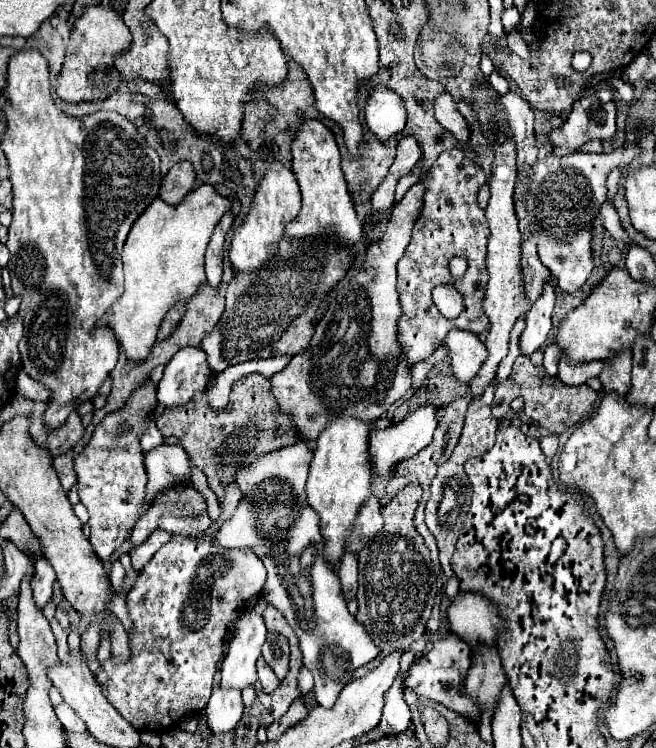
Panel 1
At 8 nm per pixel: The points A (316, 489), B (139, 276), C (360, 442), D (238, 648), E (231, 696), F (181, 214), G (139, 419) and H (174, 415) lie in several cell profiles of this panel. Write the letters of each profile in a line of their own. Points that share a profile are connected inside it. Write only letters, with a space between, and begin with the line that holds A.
A C
B F
D
E
G
H

